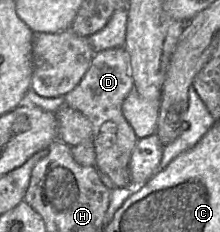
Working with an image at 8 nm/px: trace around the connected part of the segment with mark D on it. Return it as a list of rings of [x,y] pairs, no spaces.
[[[124,47],[96,52],[79,84],[65,94],[65,105],[82,112],[92,126],[95,166],[109,176],[116,187],[131,184],[130,158],[138,138],[122,112],[125,98],[134,90],[127,52]]]

